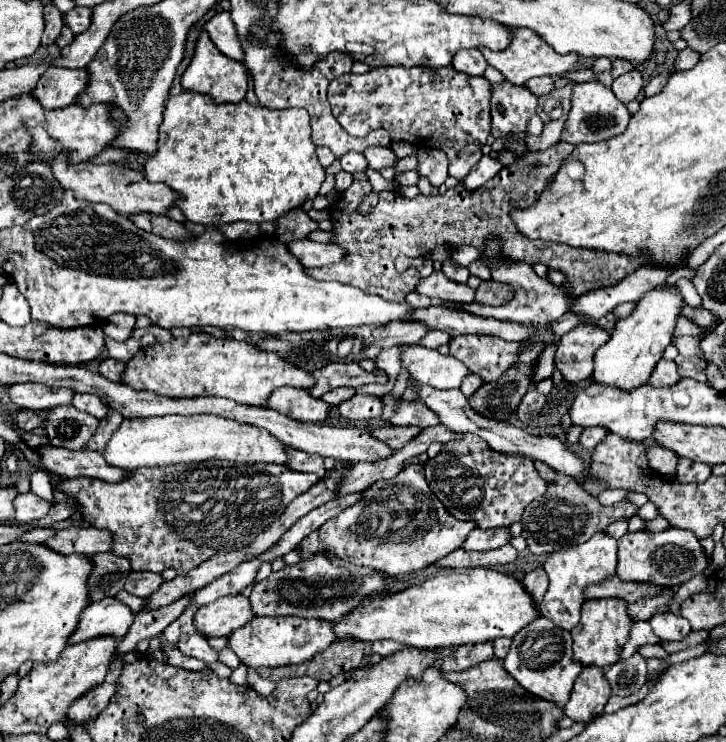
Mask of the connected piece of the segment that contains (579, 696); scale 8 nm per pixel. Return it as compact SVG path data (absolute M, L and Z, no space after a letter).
M582 668L564 712L574 722L590 722L606 706L610 692L610 684L600 668Z

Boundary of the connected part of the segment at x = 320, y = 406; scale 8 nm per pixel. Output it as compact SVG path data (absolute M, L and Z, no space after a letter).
M278 388L268 398L268 406L286 414L286 416L290 416L290 418L294 418L294 420L300 420L300 422L324 422L332 412L330 404L326 404L322 398L310 396L310 392L304 390L304 388Z

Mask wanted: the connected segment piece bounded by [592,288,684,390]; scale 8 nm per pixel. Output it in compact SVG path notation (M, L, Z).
M652 288L636 302L636 308L630 316L616 322L616 328L610 334L610 340L602 344L594 356L594 380L618 388L636 388L646 384L652 374L656 360L662 358L664 348L672 342L676 316L680 314L684 298L678 288Z

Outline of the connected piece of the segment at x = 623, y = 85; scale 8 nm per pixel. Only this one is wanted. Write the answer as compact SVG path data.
M634 68L632 72L626 72L624 76L614 78L614 82L612 82L612 92L616 94L616 98L620 98L624 104L628 104L630 100L638 98L642 86L644 86L642 74L640 74L638 68Z

